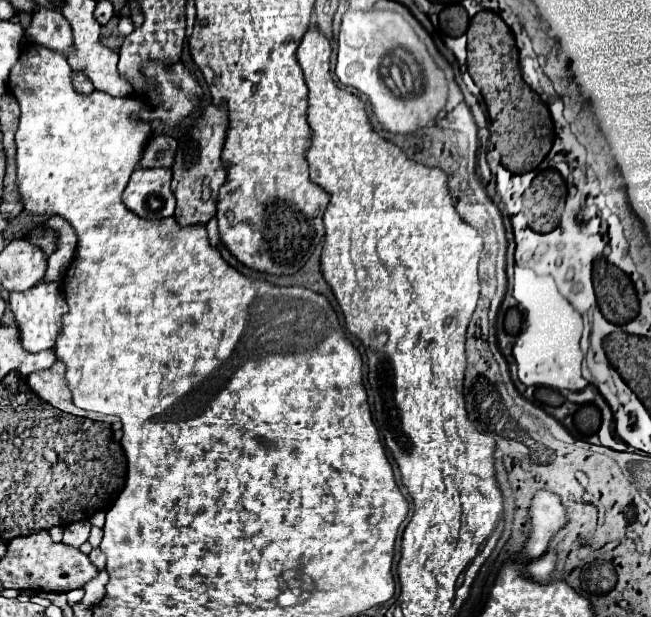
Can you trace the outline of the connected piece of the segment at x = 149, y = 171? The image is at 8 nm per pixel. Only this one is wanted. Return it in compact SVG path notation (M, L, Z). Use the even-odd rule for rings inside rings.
M136 168L122 194L122 202L146 220L172 216L176 198L170 190L170 180L170 168Z

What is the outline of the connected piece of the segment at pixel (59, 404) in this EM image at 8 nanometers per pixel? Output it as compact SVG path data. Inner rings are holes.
M54 362L46 370L32 372L26 378L26 384L38 398L42 398L44 402L48 402L50 406L54 406L60 412L108 424L118 422L118 418L114 418L114 416L102 416L100 413L84 412L84 410L74 408L74 404L70 402L70 388L62 380L62 362Z

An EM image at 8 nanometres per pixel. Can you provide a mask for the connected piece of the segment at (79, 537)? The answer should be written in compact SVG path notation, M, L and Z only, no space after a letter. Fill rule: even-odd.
M76 522L76 524L70 524L70 526L64 530L64 538L62 538L62 542L80 548L80 546L88 540L90 528L92 528L90 522Z

